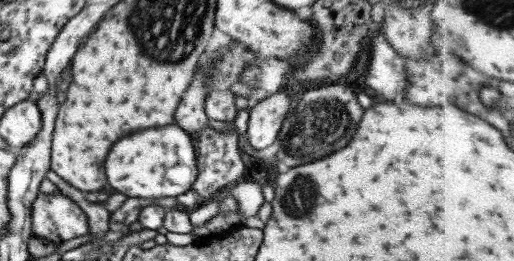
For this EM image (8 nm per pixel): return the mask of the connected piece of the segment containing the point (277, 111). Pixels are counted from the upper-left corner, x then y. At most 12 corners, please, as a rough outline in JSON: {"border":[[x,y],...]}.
{"border":[[282,89],[252,102],[246,139],[276,145],[290,97]]}

